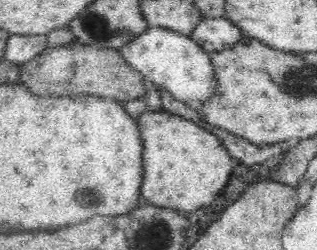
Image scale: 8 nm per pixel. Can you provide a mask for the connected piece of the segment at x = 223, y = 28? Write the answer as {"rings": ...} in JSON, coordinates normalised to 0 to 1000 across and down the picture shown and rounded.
{"rings":[[[710,64],[640,68],[599,136],[599,152],[656,212],[732,184],[760,148],[757,116]]]}

